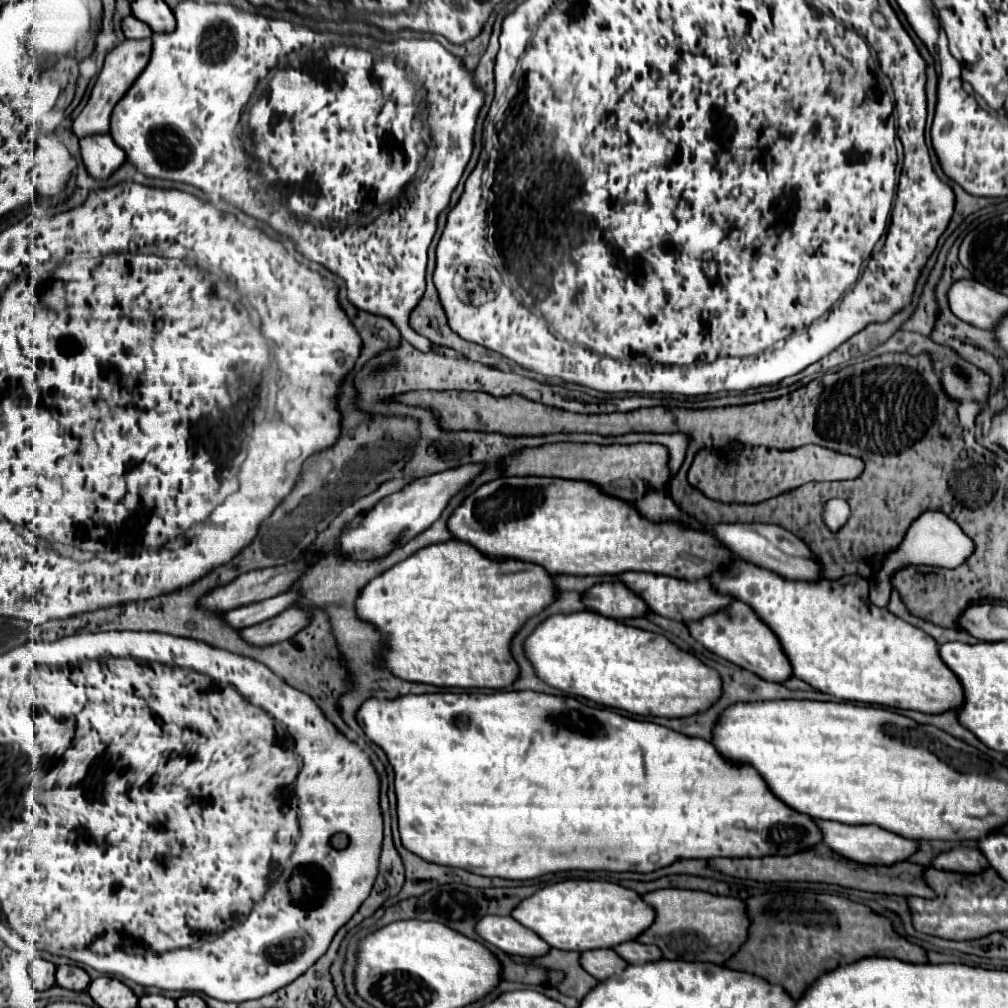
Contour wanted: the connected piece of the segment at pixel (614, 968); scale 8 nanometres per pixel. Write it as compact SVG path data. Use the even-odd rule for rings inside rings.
M592 949L580 953L580 965L586 969L594 979L602 981L620 973L628 963L622 961L612 949Z

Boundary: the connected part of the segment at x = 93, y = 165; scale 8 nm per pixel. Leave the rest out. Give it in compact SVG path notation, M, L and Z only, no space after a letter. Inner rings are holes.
M110 135L106 137L84 137L80 141L82 163L90 177L102 181L108 179L124 161L124 151L114 143Z

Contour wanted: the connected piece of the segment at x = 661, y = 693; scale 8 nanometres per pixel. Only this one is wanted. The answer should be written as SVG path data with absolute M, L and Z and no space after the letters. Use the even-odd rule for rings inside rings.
M594 611L552 615L524 641L534 673L546 685L634 715L686 717L720 697L720 677L664 635L628 627Z

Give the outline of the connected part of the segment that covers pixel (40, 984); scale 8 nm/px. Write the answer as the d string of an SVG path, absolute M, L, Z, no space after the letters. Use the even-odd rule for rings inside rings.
M36 957L36 959L30 963L30 967L28 967L30 979L34 981L34 987L36 987L38 991L56 985L56 983L54 983L54 971L56 971L54 963L50 963L50 961L42 959L42 957Z

